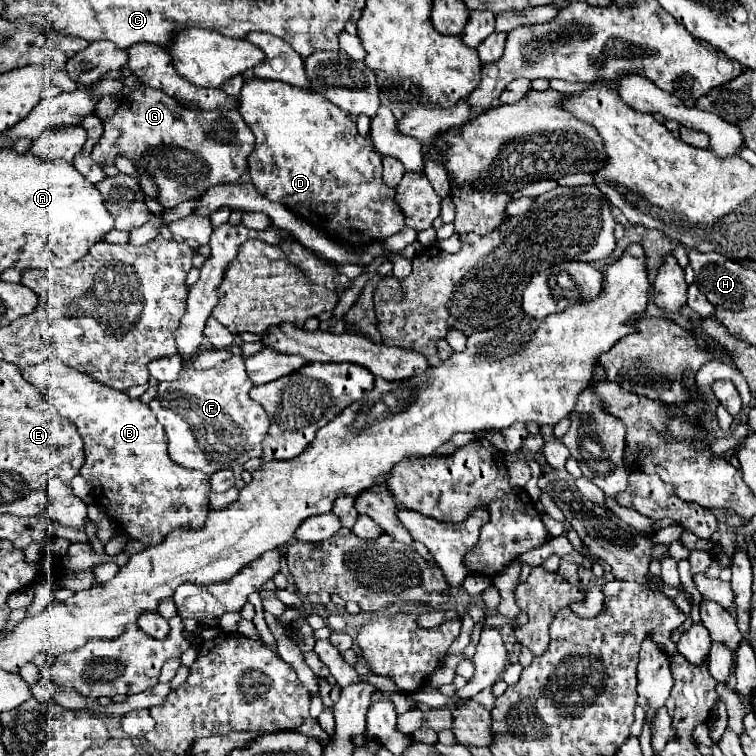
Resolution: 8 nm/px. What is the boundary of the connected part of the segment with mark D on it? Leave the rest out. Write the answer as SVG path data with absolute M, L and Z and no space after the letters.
M270 79L244 81L238 101L242 119L256 135L256 149L248 157L250 179L264 197L282 203L316 225L334 243L360 247L370 241L384 241L404 227L404 215L394 203L394 191L382 183L382 157L372 149L372 143L356 131L356 121L348 113L322 95Z

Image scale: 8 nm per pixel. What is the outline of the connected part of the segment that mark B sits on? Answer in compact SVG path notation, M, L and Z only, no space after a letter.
M58 359L26 367L22 375L62 417L76 423L86 453L80 473L92 483L98 509L110 515L120 531L132 535L136 541L154 545L164 533L182 527L182 523L194 523L194 529L204 525L204 517L208 517L210 479L200 471L182 469L170 461L164 427L158 425L148 405L84 377Z

